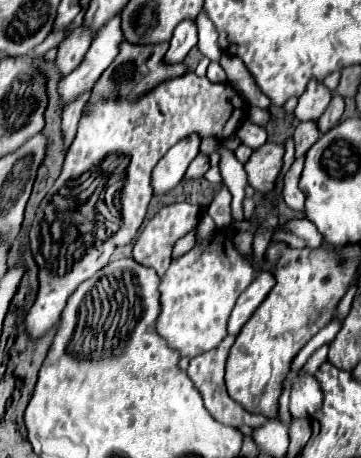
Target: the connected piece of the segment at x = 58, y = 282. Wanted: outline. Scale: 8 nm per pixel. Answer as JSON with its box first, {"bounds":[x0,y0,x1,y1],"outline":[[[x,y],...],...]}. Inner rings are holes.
{"bounds":[25,74,245,338],"outline":[[[183,74],[179,78],[161,82],[137,100],[113,98],[89,104],[79,122],[77,136],[67,150],[63,172],[37,208],[29,232],[31,252],[39,266],[41,282],[37,300],[25,318],[27,332],[33,338],[41,338],[51,326],[55,326],[67,304],[67,298],[77,290],[77,286],[99,272],[117,248],[127,246],[135,238],[153,196],[151,172],[155,164],[165,156],[165,152],[193,132],[197,132],[201,138],[213,136],[219,140],[233,136],[245,114],[239,102],[243,100],[233,86],[213,84],[211,80],[207,80],[207,76],[199,78],[197,74]]]}

